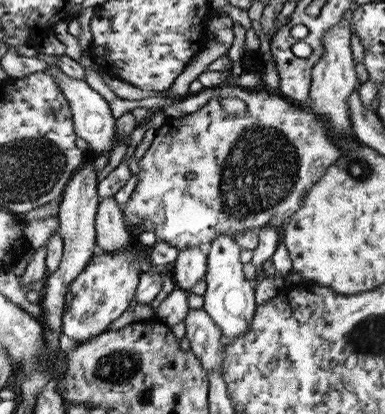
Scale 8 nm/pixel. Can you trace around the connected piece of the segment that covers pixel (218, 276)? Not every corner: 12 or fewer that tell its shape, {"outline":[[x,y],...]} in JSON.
{"outline":[[220,235],[206,251],[202,308],[234,340],[252,324],[254,282],[242,247]]}

